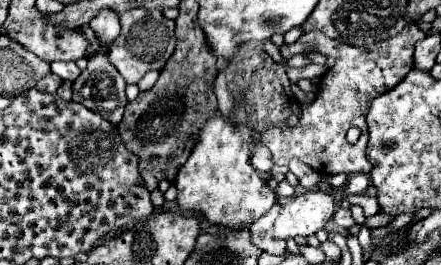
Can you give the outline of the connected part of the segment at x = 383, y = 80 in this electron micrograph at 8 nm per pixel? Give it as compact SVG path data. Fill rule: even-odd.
M410 24L406 30L396 34L394 38L386 38L382 42L376 42L368 48L354 48L348 44L336 44L334 40L322 36L322 34L302 34L300 40L292 46L284 44L280 48L284 58L290 58L292 54L304 54L306 44L314 46L316 52L324 56L336 58L336 64L332 70L328 70L322 80L318 82L316 98L310 106L302 106L300 110L300 124L296 128L282 128L282 130L268 130L262 136L262 144L266 144L272 152L274 164L288 164L290 158L298 158L312 170L320 174L342 174L342 172L370 172L370 162L366 158L366 144L368 144L368 126L366 126L366 114L372 104L372 100L388 90L392 90L402 78L408 74L408 70L414 66L414 44L424 38L424 32ZM358 126L362 130L362 136L356 144L348 144L346 132L348 128Z

